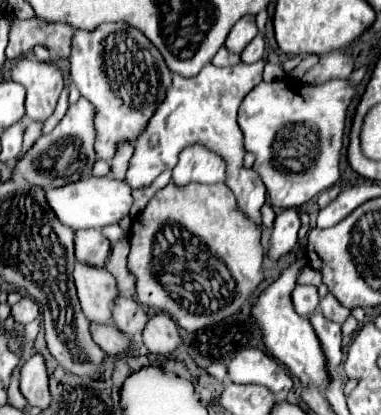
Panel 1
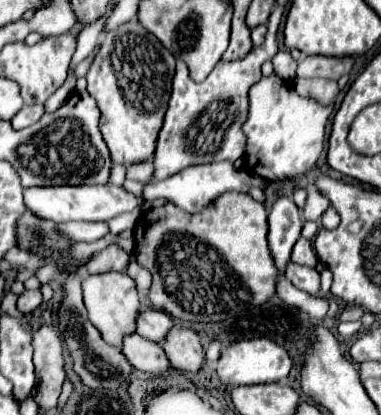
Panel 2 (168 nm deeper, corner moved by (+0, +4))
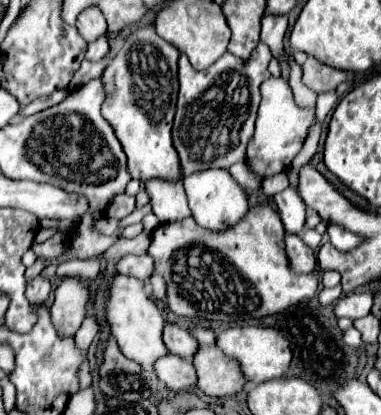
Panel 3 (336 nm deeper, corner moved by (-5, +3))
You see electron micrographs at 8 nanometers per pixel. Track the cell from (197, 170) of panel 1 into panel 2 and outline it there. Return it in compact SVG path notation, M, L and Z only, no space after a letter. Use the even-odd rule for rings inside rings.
M223 160L223 162L183 168L183 172L179 172L177 176L169 176L167 180L147 184L147 188L143 190L143 198L149 200L149 202L157 200L157 198L165 198L169 202L175 202L185 212L199 212L199 210L203 210L207 204L211 204L223 192L229 192L229 190L249 192L251 188L263 188L263 180L259 176L251 176L247 170L239 172L239 170L235 170L233 162Z

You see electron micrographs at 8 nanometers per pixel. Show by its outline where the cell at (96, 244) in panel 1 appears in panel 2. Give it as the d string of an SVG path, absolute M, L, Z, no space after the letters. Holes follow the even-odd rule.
M109 244L105 250L95 252L87 262L85 262L85 270L89 274L101 274L101 272L109 272L109 270L125 270L125 266L129 264L129 254L117 246L117 244Z

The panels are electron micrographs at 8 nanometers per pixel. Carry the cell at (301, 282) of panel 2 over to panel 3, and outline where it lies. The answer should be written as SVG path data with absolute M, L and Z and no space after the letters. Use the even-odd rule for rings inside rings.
M286 233L284 241L286 241L286 253L288 253L292 269L296 273L312 273L316 267L316 253L308 249L308 245L304 245L300 235Z

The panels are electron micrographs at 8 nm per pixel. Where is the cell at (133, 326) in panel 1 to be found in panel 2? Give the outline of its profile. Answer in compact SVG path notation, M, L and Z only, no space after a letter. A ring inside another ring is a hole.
M141 308L139 320L137 320L137 334L141 334L147 340L159 342L165 338L169 328L173 326L173 320L167 312L155 310L155 308Z

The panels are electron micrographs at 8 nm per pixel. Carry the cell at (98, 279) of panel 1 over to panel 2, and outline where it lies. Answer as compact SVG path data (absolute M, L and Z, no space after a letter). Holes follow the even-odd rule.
M105 272L105 274L89 274L83 278L83 298L85 308L89 312L91 324L101 332L103 340L113 346L121 346L121 338L125 334L135 332L135 318L141 308L139 296L135 290L133 278L125 272Z

